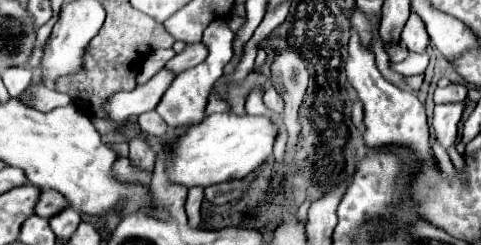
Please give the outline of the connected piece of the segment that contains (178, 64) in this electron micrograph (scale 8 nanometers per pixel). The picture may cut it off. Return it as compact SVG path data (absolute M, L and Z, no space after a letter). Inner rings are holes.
M200 41L200 43L192 43L188 45L182 53L178 53L174 59L170 59L170 63L166 67L170 67L174 73L180 73L180 71L186 71L198 63L202 63L208 55L208 47Z

